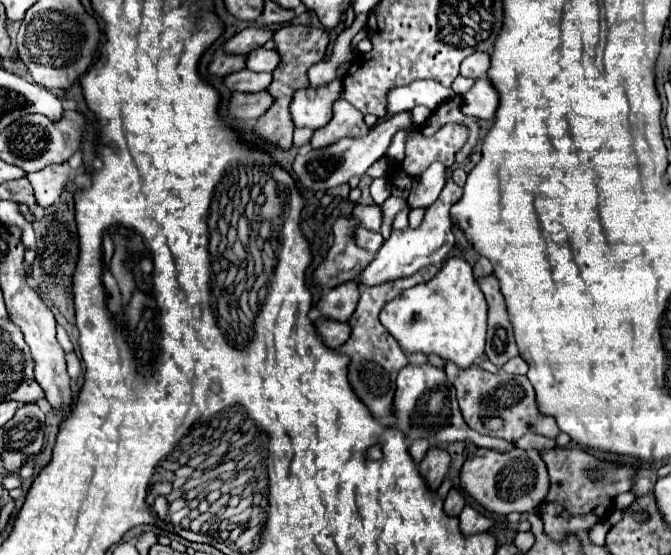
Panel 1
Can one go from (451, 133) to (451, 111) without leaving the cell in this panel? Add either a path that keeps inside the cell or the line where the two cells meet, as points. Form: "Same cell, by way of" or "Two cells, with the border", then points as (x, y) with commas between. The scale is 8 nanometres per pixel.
Two cells, with the border (432, 137), (447, 123), (458, 123), (467, 126), (468, 138), (466, 138), (466, 144), (458, 152)

